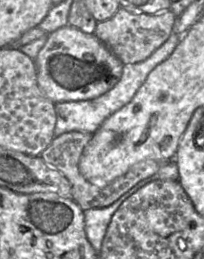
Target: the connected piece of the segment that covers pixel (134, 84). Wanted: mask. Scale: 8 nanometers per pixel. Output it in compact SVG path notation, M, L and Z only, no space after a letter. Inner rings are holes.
M172 33L168 40L155 50L146 60L139 63L124 65L119 81L105 94L91 100L56 103L56 124L54 128L54 136L57 137L63 133L72 131L94 134L110 115L120 110L132 100L138 89L145 82L149 73L174 52L181 41L182 36L183 35Z

